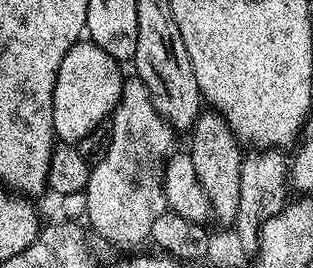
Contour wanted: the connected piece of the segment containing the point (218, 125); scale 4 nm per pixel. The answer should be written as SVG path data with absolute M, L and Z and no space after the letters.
M205 109L190 129L192 143L186 146L186 153L194 160L194 172L198 175L198 184L212 205L212 218L222 225L231 227L238 212L238 195L242 188L242 164L245 151L237 141L230 124L215 110Z

